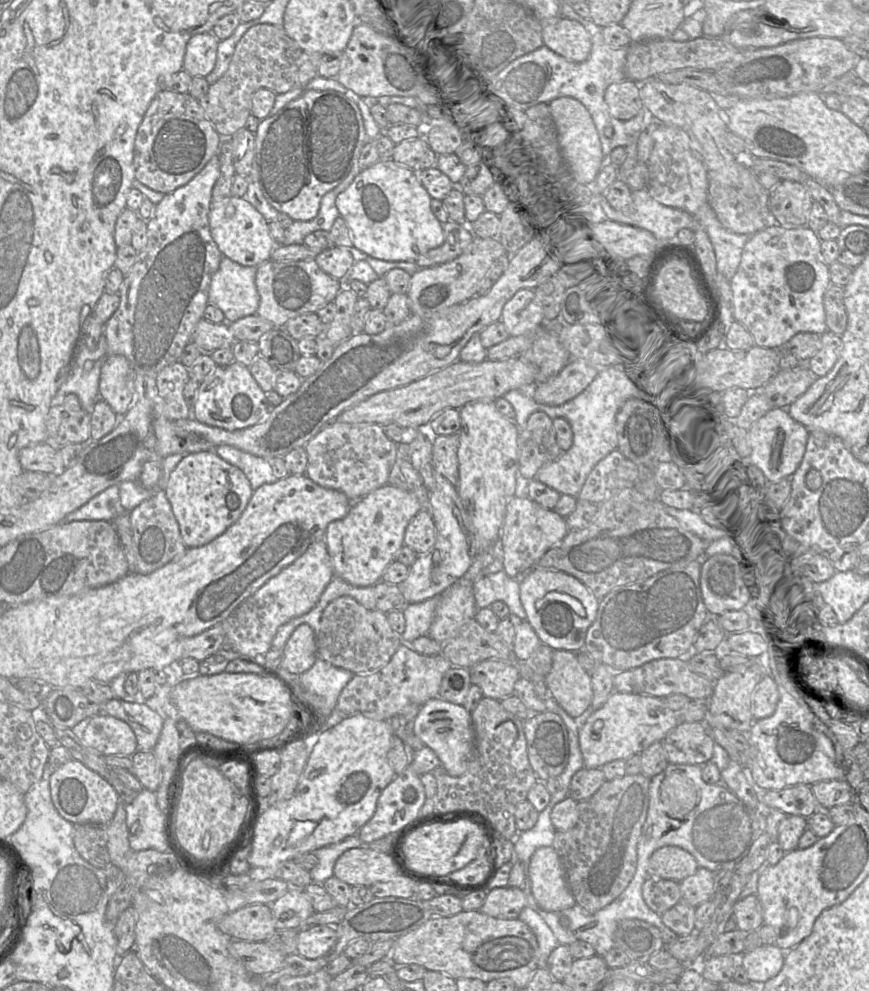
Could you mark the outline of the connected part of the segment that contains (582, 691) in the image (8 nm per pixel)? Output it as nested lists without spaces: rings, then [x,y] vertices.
[[[556,649],[551,671],[546,675],[549,694],[573,718],[591,709],[591,673],[578,662],[577,653]]]

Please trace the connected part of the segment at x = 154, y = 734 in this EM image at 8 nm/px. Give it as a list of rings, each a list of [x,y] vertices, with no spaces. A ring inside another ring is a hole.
[[[114,697],[105,703],[104,712],[128,723],[137,737],[137,752],[153,751],[165,719],[146,704],[130,703]]]

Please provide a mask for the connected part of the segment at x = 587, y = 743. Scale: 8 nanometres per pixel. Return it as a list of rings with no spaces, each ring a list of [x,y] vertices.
[[[613,691],[605,704],[592,711],[579,729],[584,767],[601,768],[608,762],[641,754],[650,745],[663,741],[680,723],[677,713],[666,705],[665,698]]]

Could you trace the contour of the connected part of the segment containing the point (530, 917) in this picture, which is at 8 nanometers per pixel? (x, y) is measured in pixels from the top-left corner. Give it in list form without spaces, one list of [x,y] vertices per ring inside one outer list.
[[[523,908],[518,919],[531,929],[537,939],[537,967],[546,968],[550,953],[559,945],[557,939],[543,918],[532,908]]]

